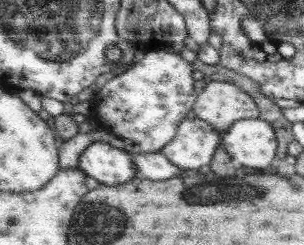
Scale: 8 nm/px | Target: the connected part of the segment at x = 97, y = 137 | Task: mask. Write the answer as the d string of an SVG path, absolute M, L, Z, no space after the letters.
M95 130L88 133L81 133L73 139L64 141L60 148L60 160L62 169L78 169L81 165L81 156L91 144L101 142L111 143L114 147L124 149L124 141L116 134L105 130Z

